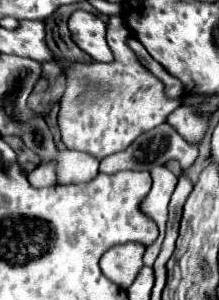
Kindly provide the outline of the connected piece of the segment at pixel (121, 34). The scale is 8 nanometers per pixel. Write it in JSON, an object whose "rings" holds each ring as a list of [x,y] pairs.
{"rings":[[[109,16],[107,22],[107,42],[115,54],[115,62],[111,64],[77,64],[77,62],[65,62],[63,72],[67,76],[67,94],[61,98],[61,112],[59,112],[59,128],[61,128],[61,140],[69,150],[87,152],[101,161],[115,152],[125,150],[137,136],[143,132],[153,130],[155,126],[163,124],[167,116],[181,106],[181,98],[167,98],[163,92],[163,82],[155,78],[141,62],[137,60],[135,52],[127,46],[129,28],[123,16]]]}

